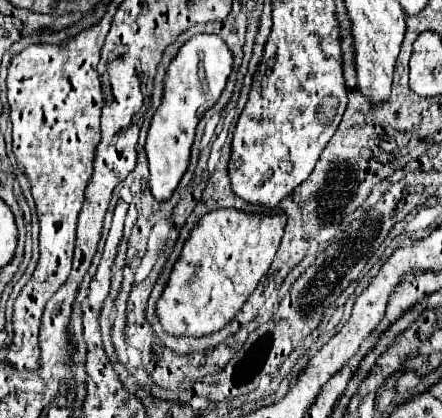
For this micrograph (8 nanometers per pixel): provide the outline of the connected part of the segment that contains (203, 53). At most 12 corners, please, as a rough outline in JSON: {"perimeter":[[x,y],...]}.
{"perimeter":[[192,36],[168,64],[144,146],[150,190],[168,200],[196,124],[220,98],[232,54]]}

